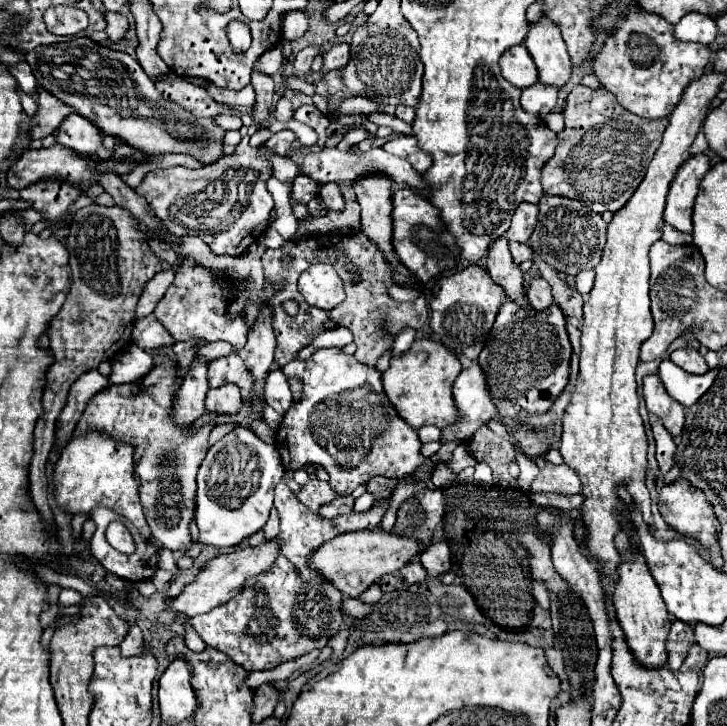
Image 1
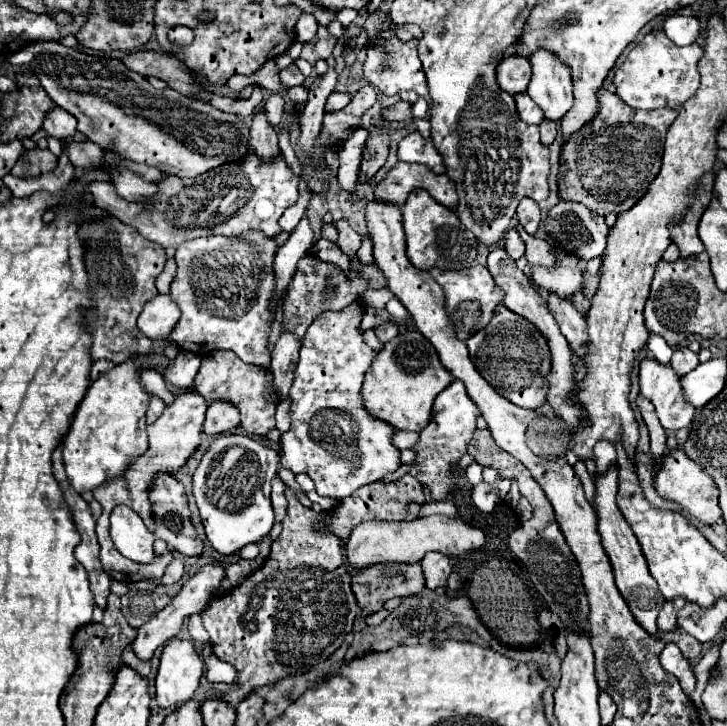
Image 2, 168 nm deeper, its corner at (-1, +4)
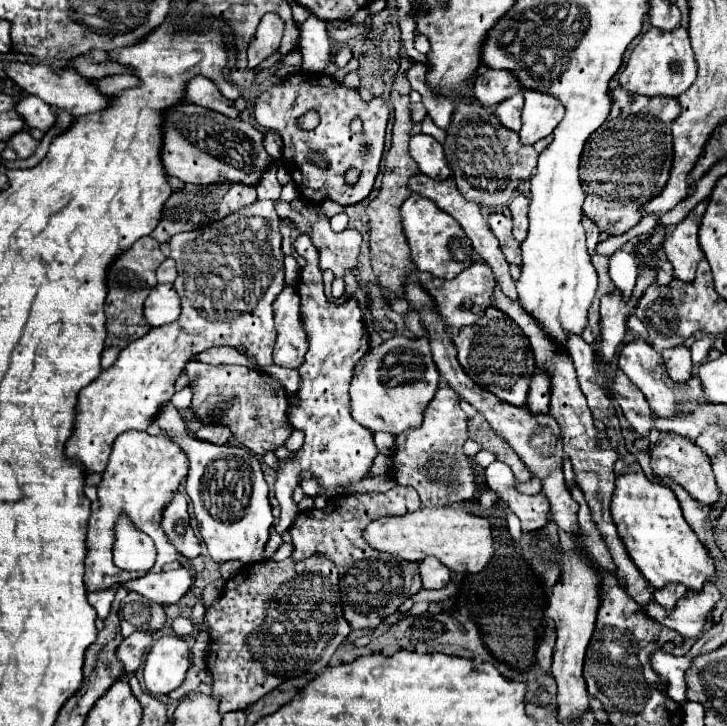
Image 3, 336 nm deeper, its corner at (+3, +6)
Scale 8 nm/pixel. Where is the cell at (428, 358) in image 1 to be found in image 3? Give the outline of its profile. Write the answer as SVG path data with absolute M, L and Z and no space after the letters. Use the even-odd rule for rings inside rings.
M402 333L392 335L382 345L372 347L358 361L350 385L352 417L366 429L386 431L392 435L422 425L424 409L438 389L440 373L432 361L428 337L410 339Z

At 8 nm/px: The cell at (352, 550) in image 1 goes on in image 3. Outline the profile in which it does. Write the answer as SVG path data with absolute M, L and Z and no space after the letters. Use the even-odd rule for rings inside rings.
M426 507L402 517L380 517L364 529L362 537L370 547L406 561L422 561L432 555L458 573L482 571L494 553L490 523L484 517L476 517L464 509L450 507Z

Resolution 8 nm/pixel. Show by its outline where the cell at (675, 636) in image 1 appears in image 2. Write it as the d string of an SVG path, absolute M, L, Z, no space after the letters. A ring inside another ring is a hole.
M682 597L666 601L662 611L660 611L660 615L658 615L658 627L662 631L676 629L676 615L678 615L678 609L682 609L684 605L686 605L686 599L682 599Z

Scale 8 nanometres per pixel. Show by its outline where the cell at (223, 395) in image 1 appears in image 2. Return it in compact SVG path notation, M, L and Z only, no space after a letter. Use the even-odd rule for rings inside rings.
M216 401L208 407L206 421L204 421L204 433L206 435L228 433L238 425L240 425L240 413L232 403Z

